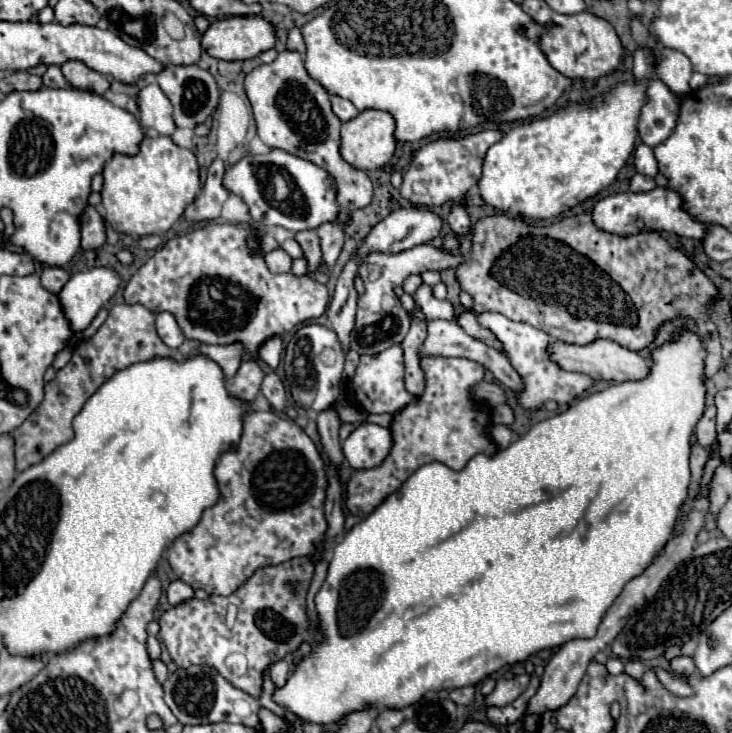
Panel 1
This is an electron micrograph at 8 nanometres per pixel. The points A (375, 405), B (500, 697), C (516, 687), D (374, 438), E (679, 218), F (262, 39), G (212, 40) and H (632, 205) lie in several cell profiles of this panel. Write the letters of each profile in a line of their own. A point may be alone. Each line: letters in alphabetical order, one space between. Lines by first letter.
A
B C
D
E H
F G

